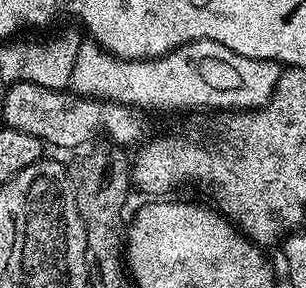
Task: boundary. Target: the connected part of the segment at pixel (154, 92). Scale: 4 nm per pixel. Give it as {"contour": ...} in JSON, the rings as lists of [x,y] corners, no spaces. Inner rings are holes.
{"contour":[[[93,40],[79,43],[77,61],[73,63],[73,76],[70,89],[80,98],[98,98],[100,102],[116,102],[122,106],[147,110],[211,110],[210,112],[250,112],[266,106],[271,100],[271,93],[277,88],[281,73],[278,62],[257,60],[249,56],[241,56],[233,52],[233,48],[225,48],[225,44],[217,44],[213,40],[197,40],[176,50],[163,54],[160,58],[140,58],[128,60],[117,58],[103,49]]]}

